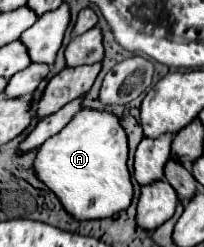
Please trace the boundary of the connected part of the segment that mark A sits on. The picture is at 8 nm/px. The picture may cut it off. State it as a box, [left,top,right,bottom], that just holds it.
[34,110,132,220]

